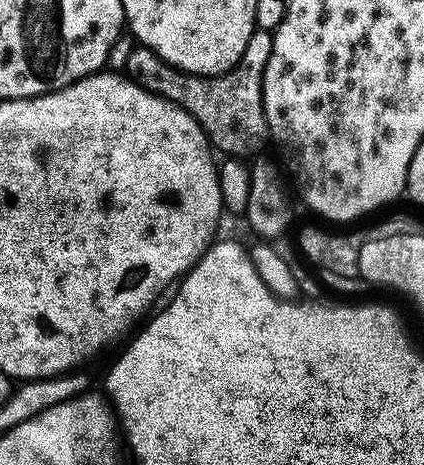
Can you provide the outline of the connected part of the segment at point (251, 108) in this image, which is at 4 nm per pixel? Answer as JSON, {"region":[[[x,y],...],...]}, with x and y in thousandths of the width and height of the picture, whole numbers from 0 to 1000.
{"region":[[[597,67],[580,114],[526,161],[450,161],[446,153],[401,142],[349,101],[321,97],[297,129],[297,161],[328,187],[366,196],[450,243],[512,327],[531,325],[526,331],[538,338],[585,338],[575,333],[618,323],[623,305],[630,310],[637,299],[623,249],[623,159],[642,112],[642,77],[637,67]]]}

